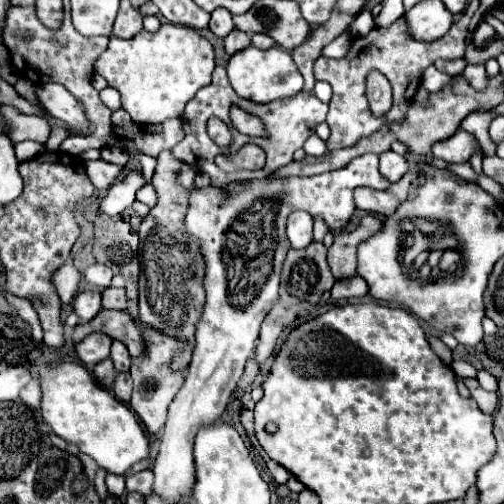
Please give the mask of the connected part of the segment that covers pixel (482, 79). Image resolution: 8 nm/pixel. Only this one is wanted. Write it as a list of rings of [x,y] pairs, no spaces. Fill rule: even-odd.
[[[467,65],[465,67],[465,71],[463,71],[463,75],[467,77],[467,81],[471,81],[471,85],[473,87],[481,87],[481,89],[485,89],[487,87],[487,73],[485,73],[485,65]]]

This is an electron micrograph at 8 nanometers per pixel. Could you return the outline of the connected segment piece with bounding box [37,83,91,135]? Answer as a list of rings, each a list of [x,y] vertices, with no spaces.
[[[57,83],[37,85],[37,95],[39,95],[39,101],[43,103],[45,111],[49,115],[53,115],[55,119],[63,121],[71,135],[81,135],[81,133],[89,131],[91,123],[83,111],[83,105],[61,85],[57,85]]]

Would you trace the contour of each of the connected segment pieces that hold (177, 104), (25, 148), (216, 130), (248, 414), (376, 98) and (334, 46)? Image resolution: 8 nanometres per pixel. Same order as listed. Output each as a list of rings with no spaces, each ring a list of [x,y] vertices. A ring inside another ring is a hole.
[[[171,23],[161,25],[157,33],[149,33],[143,29],[133,39],[117,39],[113,35],[109,39],[109,47],[101,53],[99,61],[95,61],[95,71],[107,79],[109,87],[121,93],[123,109],[131,115],[133,123],[141,123],[141,125],[153,125],[171,117],[181,117],[187,101],[193,99],[203,85],[211,83],[213,69],[215,69],[213,45],[195,29],[183,25],[171,25]]]
[[[23,141],[19,145],[15,145],[15,153],[17,153],[17,159],[19,161],[27,161],[27,159],[33,159],[35,155],[39,155],[45,147],[35,143],[35,141]]]
[[[213,117],[213,119],[209,121],[207,129],[209,129],[211,139],[213,139],[219,147],[227,147],[227,145],[231,143],[231,131],[229,131],[229,127],[227,127],[221,119],[215,119],[215,117]]]
[[[241,409],[239,411],[239,419],[241,419],[241,425],[245,427],[245,433],[247,433],[247,437],[249,439],[255,439],[255,435],[253,435],[253,409]]]
[[[377,70],[370,72],[367,82],[367,97],[371,111],[379,117],[391,107],[391,85]]]
[[[345,31],[345,33],[341,33],[335,41],[331,41],[325,49],[323,49],[323,55],[325,57],[343,57],[343,55],[347,55],[347,51],[349,51],[349,47],[351,47],[351,33],[349,31]]]

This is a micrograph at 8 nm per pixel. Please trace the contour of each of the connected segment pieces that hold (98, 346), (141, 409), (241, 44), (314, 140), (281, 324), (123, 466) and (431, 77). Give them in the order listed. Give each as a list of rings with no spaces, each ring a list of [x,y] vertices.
[[[91,333],[81,343],[75,345],[75,351],[77,351],[81,363],[97,365],[99,361],[109,357],[111,343],[113,343],[111,337],[107,337],[105,333]]]
[[[145,329],[143,335],[147,341],[147,355],[135,359],[131,365],[131,375],[135,381],[135,387],[133,387],[133,397],[131,397],[129,405],[137,413],[141,423],[145,425],[147,433],[157,435],[165,425],[167,407],[173,401],[175,393],[179,391],[179,387],[183,385],[183,379],[185,379],[181,373],[171,373],[171,369],[169,369],[171,357],[175,355],[175,351],[181,349],[181,345],[175,339],[169,339],[167,335],[155,331],[155,329]]]
[[[233,29],[233,31],[225,37],[225,51],[227,51],[227,55],[235,55],[235,53],[247,49],[249,45],[251,45],[249,35],[243,33],[243,31],[239,31],[239,29]]]
[[[311,135],[311,137],[305,141],[303,149],[305,149],[307,155],[323,155],[327,147],[325,147],[325,141],[321,141],[317,135]]]
[[[311,241],[305,249],[289,249],[287,259],[283,263],[283,271],[281,271],[281,287],[279,287],[279,301],[275,303],[275,307],[269,311],[269,315],[265,317],[263,325],[261,325],[261,335],[259,335],[259,343],[255,349],[255,357],[259,363],[265,363],[267,357],[273,353],[277,337],[281,335],[281,331],[291,325],[297,317],[299,311],[315,305],[321,297],[323,291],[329,291],[335,283],[335,277],[331,275],[331,269],[327,265],[327,247],[323,243]]]
[[[59,363],[53,377],[39,377],[41,415],[55,435],[75,443],[81,453],[93,457],[109,473],[125,475],[133,463],[149,457],[149,439],[135,413],[119,403],[107,389],[95,385],[89,371],[79,363]]]
[[[433,65],[427,67],[427,71],[423,73],[421,87],[433,93],[433,91],[439,91],[441,87],[445,87],[445,85],[451,85],[451,77],[445,75],[445,73],[441,73],[441,71],[437,71]]]

